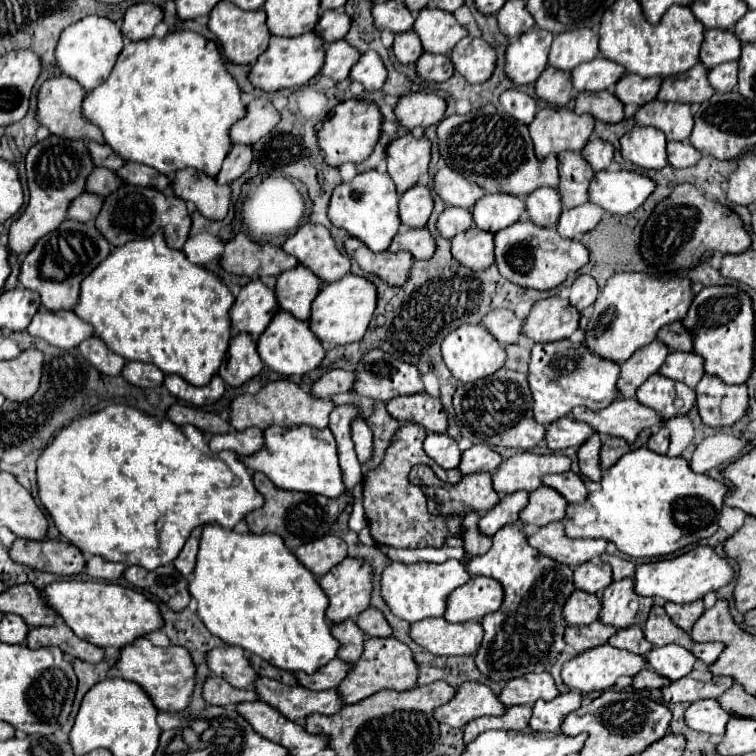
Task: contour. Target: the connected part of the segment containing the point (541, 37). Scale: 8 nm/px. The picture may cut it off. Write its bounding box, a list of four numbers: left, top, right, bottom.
[506,28,554,84]

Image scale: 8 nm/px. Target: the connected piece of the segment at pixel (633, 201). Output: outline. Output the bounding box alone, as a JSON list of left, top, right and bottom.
[590,170,656,214]

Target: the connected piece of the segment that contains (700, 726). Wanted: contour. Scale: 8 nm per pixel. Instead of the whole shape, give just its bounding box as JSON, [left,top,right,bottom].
[684,700,730,736]

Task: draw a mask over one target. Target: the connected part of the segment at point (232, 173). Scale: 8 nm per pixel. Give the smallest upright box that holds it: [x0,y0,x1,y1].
[216,144,254,184]

